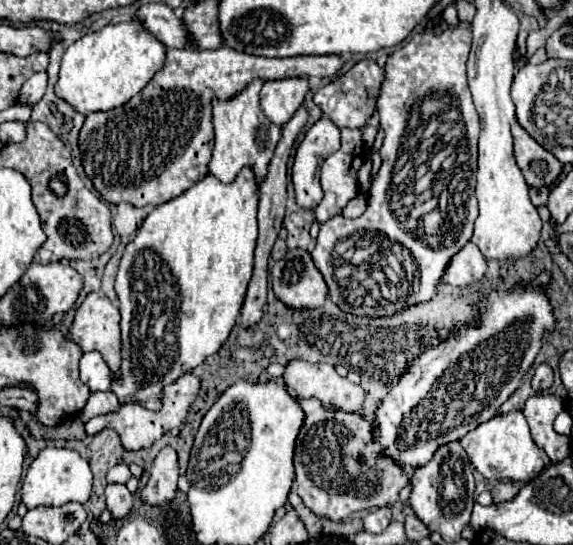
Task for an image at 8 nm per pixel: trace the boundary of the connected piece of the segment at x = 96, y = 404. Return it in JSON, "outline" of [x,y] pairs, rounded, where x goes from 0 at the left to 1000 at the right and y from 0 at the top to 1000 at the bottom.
{"outline":[[[164,719],[150,745],[143,749],[143,756],[136,760],[136,767],[143,774],[154,774],[157,767],[164,763],[175,763],[175,760],[188,760],[188,756],[199,756],[206,749],[206,730],[195,723],[195,719]]]}

